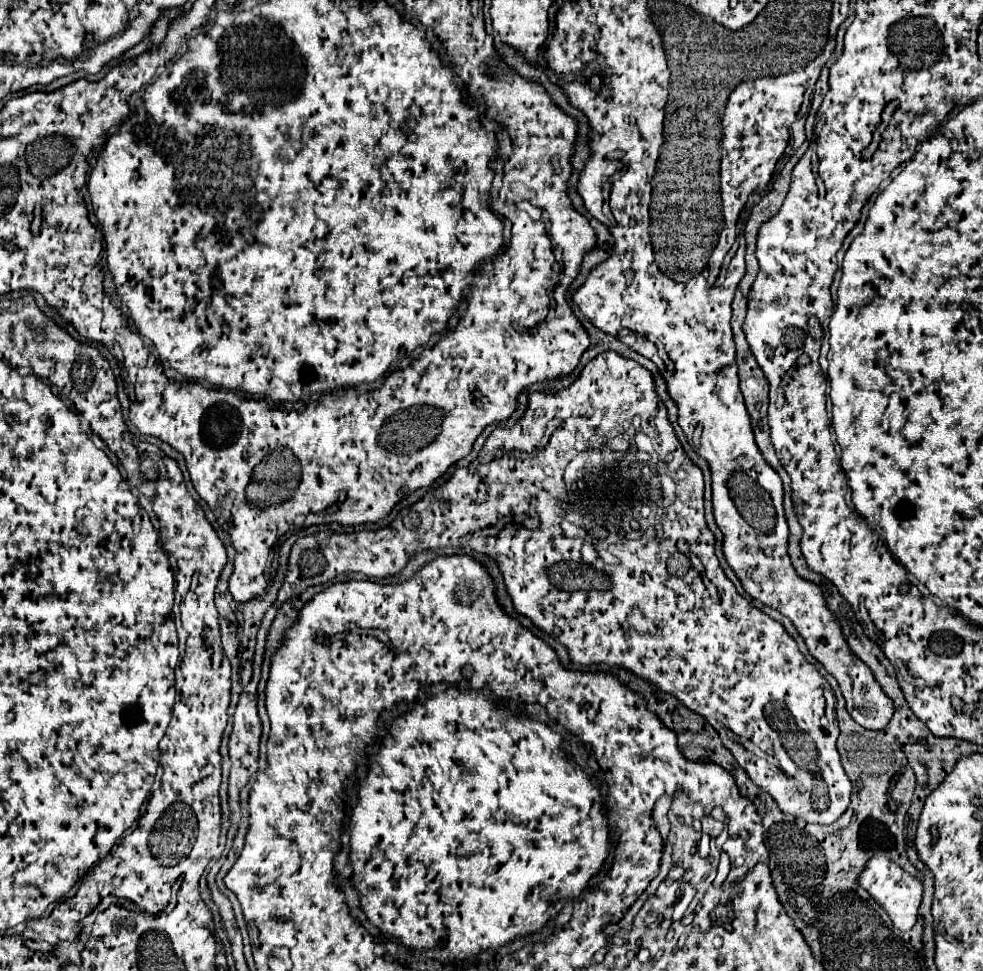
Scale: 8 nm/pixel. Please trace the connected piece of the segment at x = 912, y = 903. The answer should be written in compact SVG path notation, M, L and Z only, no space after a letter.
M883 853L883 855L875 855L868 861L859 877L859 883L871 893L871 897L875 897L881 903L883 909L887 909L887 913L891 915L891 921L897 929L909 931L915 925L917 909L919 909L919 903L921 903L921 893L923 893L923 885L917 877L903 871L899 865L895 865Z

